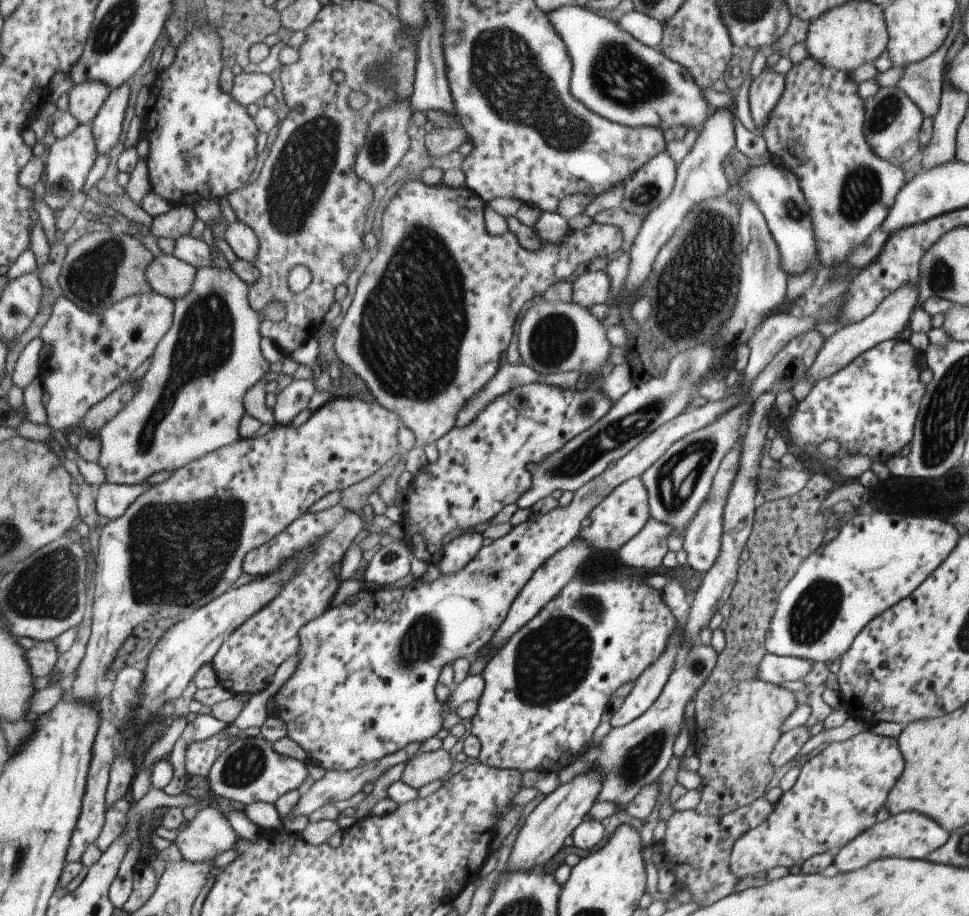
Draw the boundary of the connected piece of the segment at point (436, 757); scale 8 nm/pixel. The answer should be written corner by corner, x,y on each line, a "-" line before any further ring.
443,748
418,754
405,764
401,782
418,790
433,781
442,780
455,763
454,758

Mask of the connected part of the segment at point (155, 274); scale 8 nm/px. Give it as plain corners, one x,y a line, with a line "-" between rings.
163,253
148,266
145,276
154,293
174,301
188,294
196,274
194,266

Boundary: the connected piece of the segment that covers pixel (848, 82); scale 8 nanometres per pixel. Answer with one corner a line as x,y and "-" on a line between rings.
811,57
793,64
785,75
783,96
772,110
772,118
764,128
754,130
762,134
768,152
780,158
781,165
788,168
798,180
806,201
810,204
812,226
816,234
816,248
820,250
819,264
834,267
846,261
848,254
861,246
876,228
884,224
892,210
898,192
907,184
902,167
879,158
872,152
864,138
864,100
858,96
858,84
850,74
840,72
814,61

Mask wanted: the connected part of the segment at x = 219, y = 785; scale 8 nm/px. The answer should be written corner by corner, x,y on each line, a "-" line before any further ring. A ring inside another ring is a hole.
241,735
218,756
207,777
210,791
216,795
250,805
263,801
274,805
284,794
298,789
309,776
307,764
281,756
263,737

